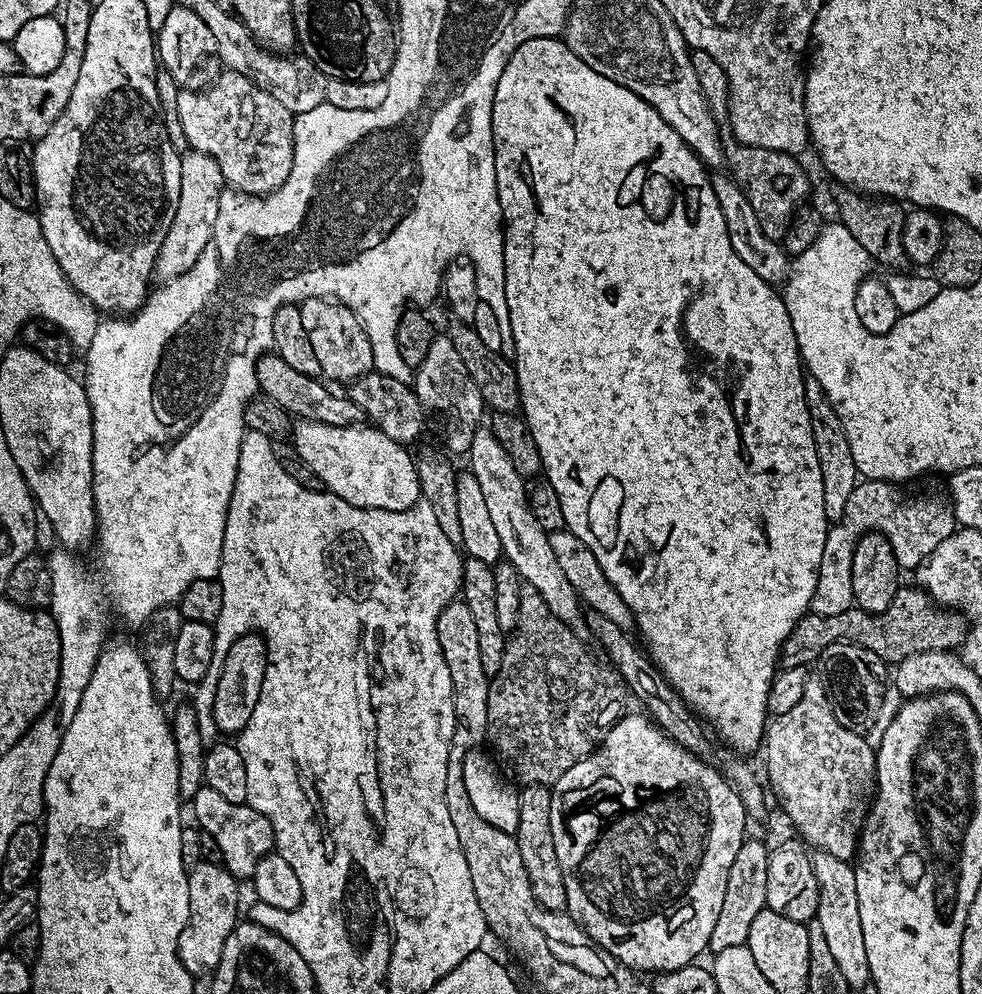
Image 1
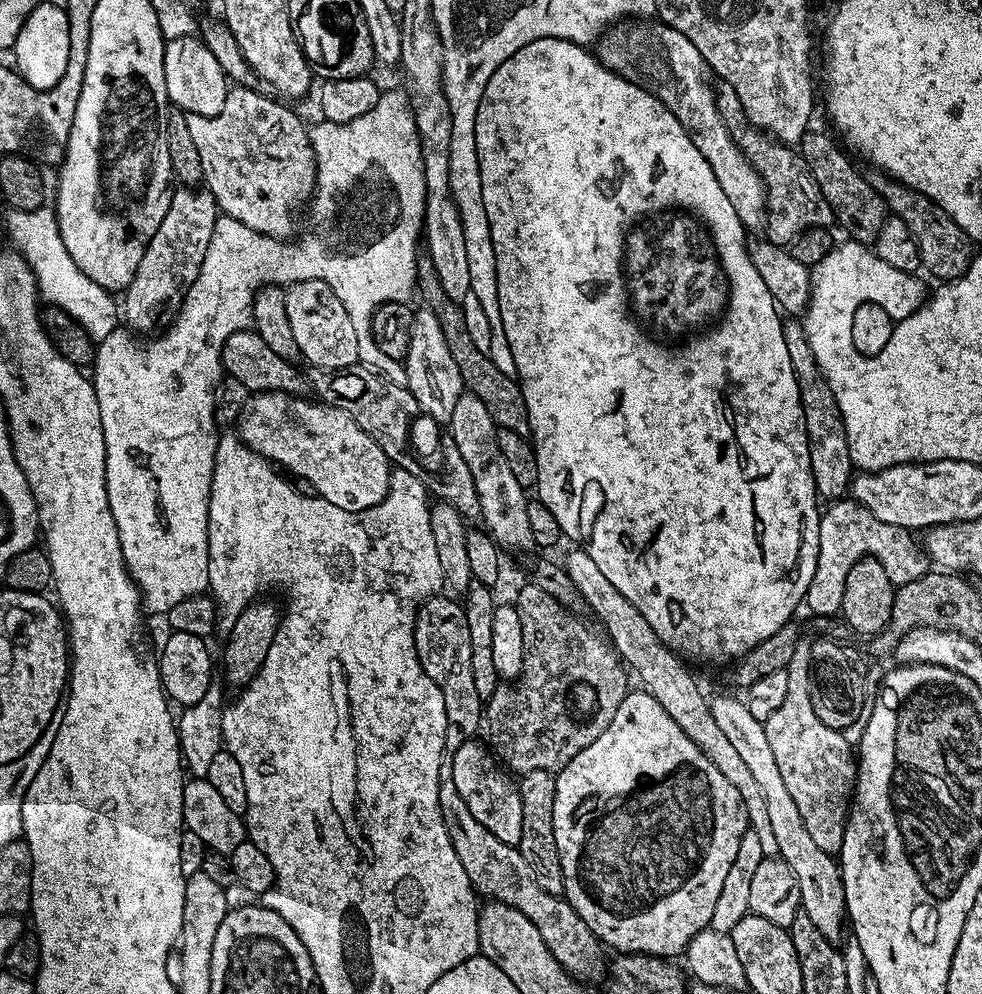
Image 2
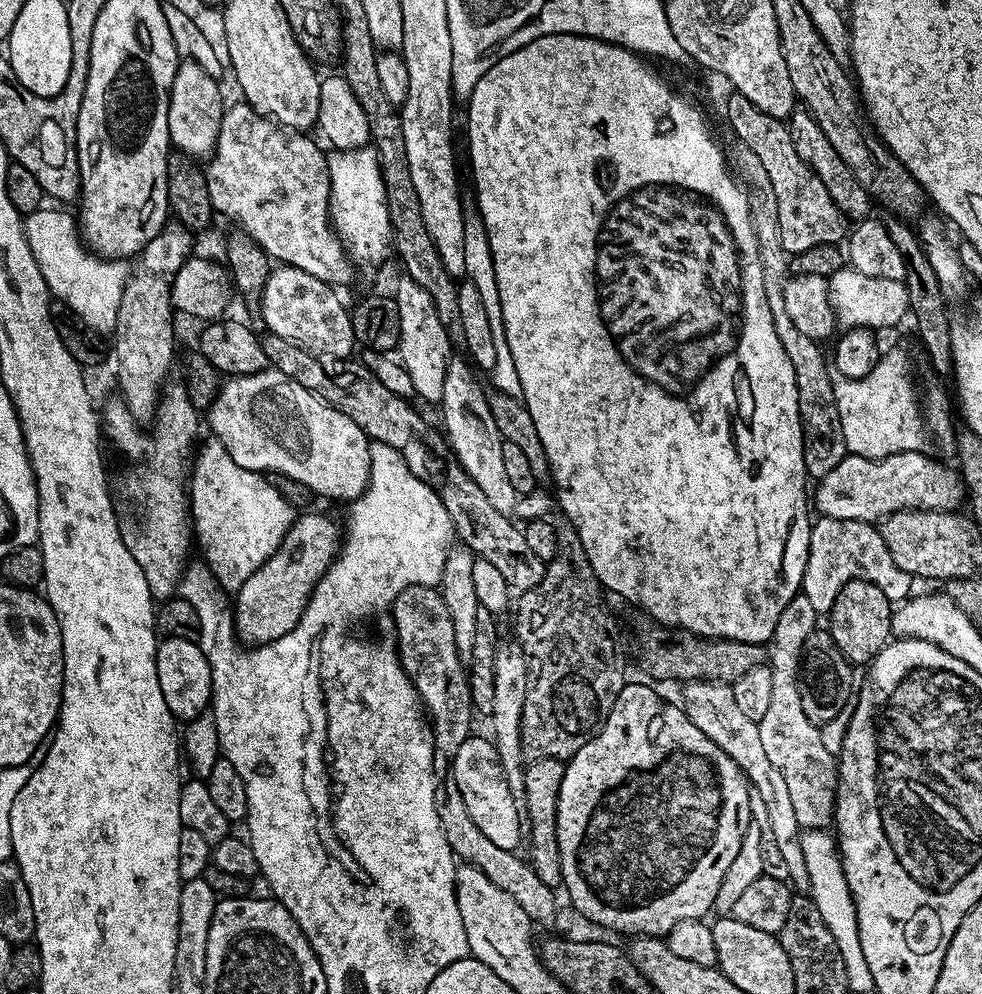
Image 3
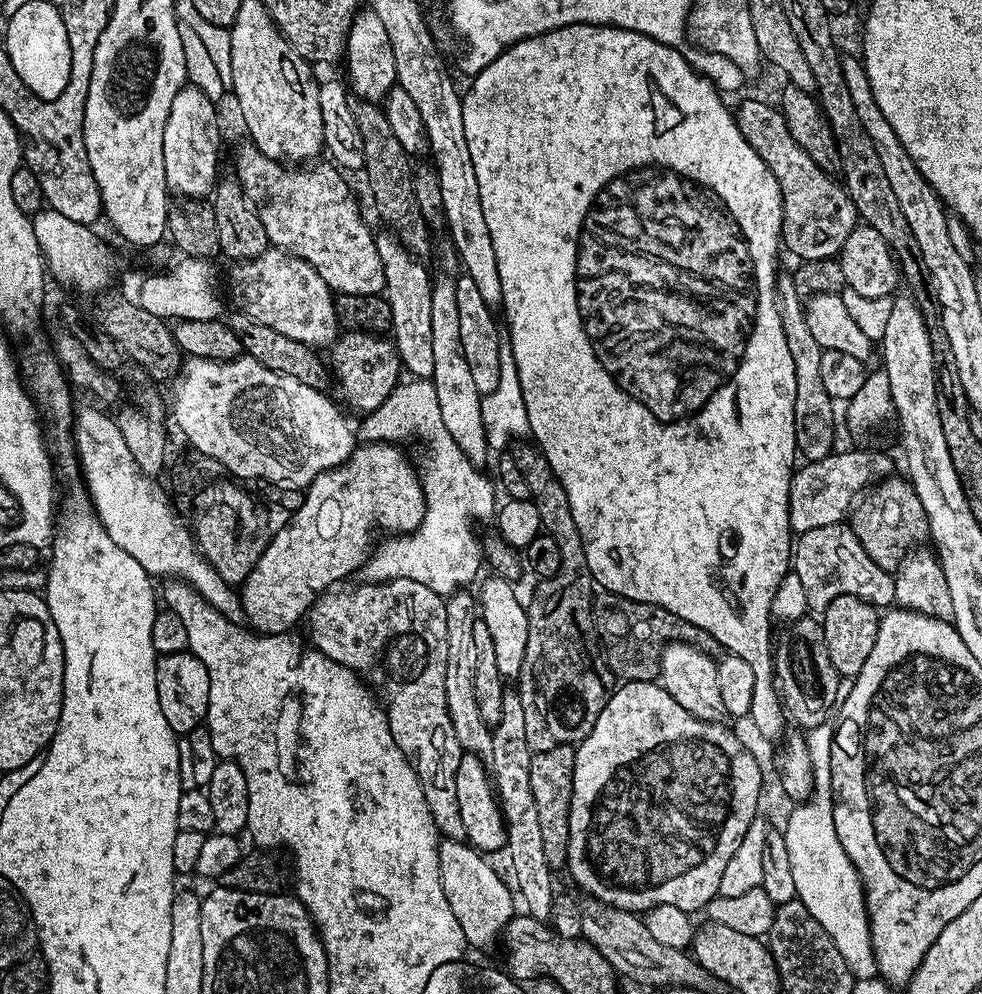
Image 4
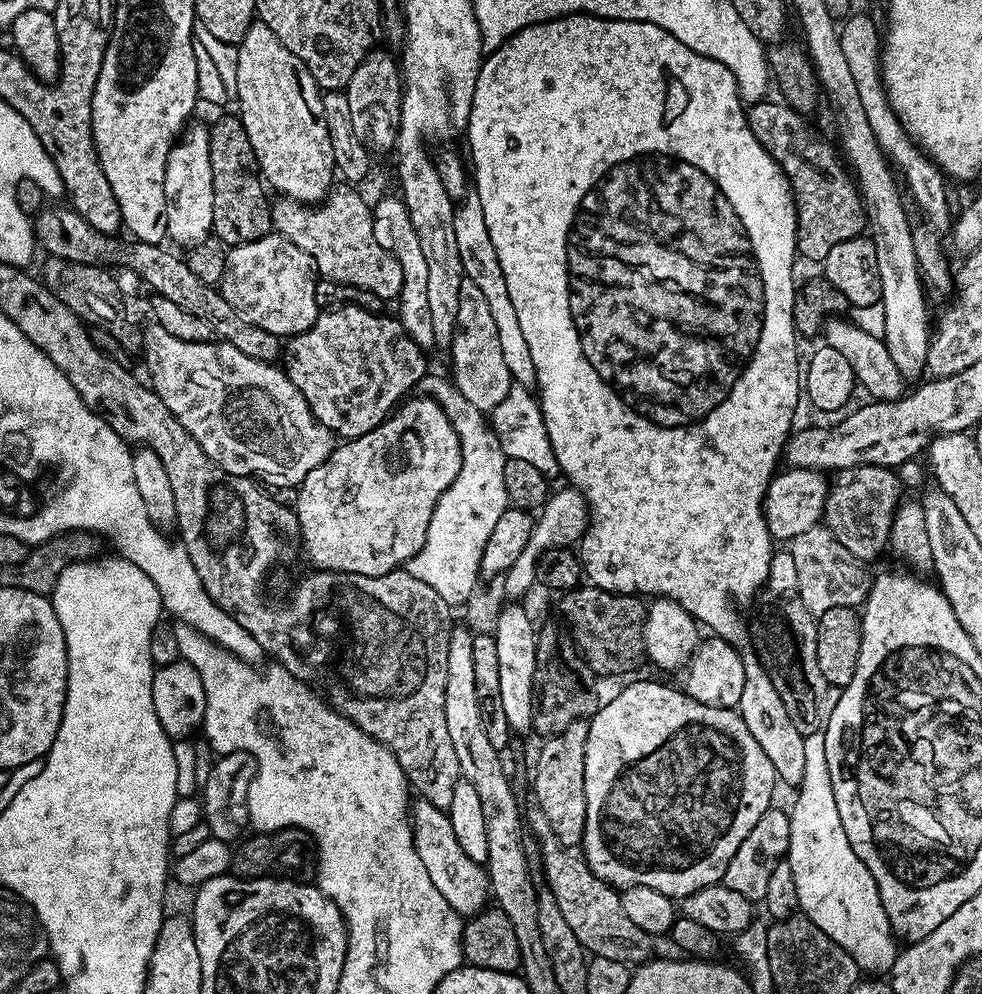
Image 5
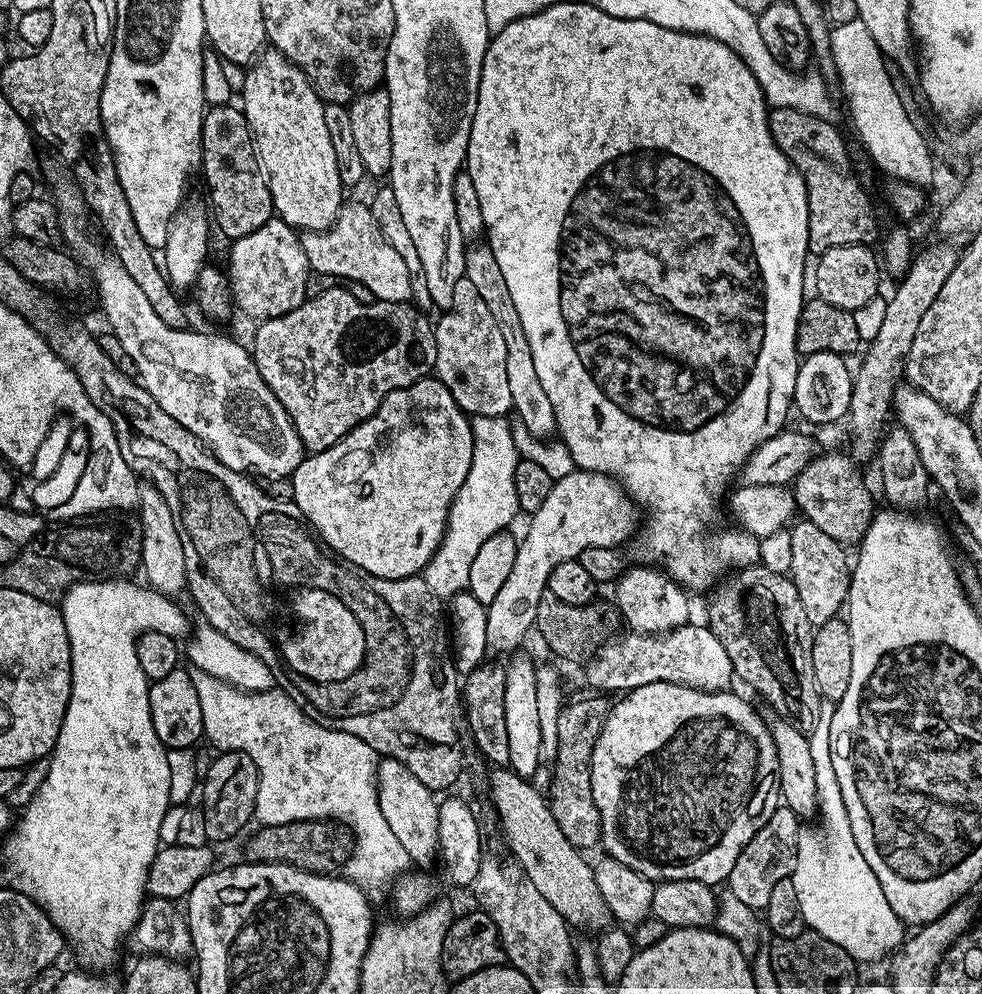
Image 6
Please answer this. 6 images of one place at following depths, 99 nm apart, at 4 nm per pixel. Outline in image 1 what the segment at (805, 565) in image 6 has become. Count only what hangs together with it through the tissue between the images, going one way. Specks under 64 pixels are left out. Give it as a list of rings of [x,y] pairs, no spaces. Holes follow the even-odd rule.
[[[861,479],[846,501],[846,510],[829,527],[826,546],[822,546],[822,562],[818,566],[818,582],[814,586],[814,598],[810,611],[814,614],[842,614],[842,610],[853,607],[852,603],[852,559],[854,546],[864,532],[883,532],[887,536],[894,554],[900,557],[904,570],[915,570],[928,559],[928,555],[955,532],[958,525],[951,507],[940,500],[920,500],[917,504],[903,504],[892,493],[893,485],[886,480]]]

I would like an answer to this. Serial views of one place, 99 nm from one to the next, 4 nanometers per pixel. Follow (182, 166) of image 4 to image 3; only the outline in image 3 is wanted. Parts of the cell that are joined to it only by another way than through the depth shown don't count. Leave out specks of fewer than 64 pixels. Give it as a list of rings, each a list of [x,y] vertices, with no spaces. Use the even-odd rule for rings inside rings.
[[[185,59],[177,63],[174,82],[168,95],[168,138],[177,153],[184,153],[191,158],[211,157],[226,111],[220,82],[217,77],[206,74],[206,70],[202,70],[202,66],[192,60]]]

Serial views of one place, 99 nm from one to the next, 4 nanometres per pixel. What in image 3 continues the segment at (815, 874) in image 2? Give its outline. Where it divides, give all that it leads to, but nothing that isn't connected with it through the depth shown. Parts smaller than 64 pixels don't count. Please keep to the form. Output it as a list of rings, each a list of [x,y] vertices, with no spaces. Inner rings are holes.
[[[694,680],[685,683],[683,688],[684,713],[688,715],[690,722],[694,722],[694,726],[698,726],[698,730],[702,730],[702,734],[706,734],[706,738],[710,738],[710,742],[714,742],[714,746],[734,758],[734,762],[748,777],[751,787],[756,788],[758,794],[762,794],[762,803],[766,806],[766,815],[770,817],[774,839],[778,842],[778,850],[782,850],[782,859],[786,862],[788,880],[797,889],[807,889],[806,858],[802,858],[800,845],[802,829],[798,818],[794,818],[794,805],[790,802],[790,790],[786,790],[786,778],[782,778],[778,766],[770,762],[770,757],[762,746],[759,723],[742,714],[742,709],[738,707],[731,687],[727,684],[717,684],[715,680]]]

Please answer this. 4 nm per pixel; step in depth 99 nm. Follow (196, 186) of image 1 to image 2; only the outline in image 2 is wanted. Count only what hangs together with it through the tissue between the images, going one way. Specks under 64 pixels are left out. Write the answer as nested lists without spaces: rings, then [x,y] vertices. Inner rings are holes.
[[[180,186],[173,191],[166,218],[154,230],[130,286],[122,293],[122,320],[129,329],[155,333],[176,319],[184,294],[206,258],[217,215],[216,200],[207,190]]]

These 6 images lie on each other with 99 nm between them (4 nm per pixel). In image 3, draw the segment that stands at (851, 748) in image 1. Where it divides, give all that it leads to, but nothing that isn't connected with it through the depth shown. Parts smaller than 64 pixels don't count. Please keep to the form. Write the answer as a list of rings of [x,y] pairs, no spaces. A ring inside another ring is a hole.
[[[803,594],[794,597],[786,610],[782,610],[782,618],[778,618],[778,626],[774,626],[770,641],[774,690],[770,707],[758,721],[762,746],[770,762],[778,766],[782,778],[786,778],[786,790],[790,790],[790,802],[794,805],[794,818],[798,818],[804,830],[827,829],[833,823],[836,811],[838,760],[833,749],[825,744],[821,729],[806,718],[800,693],[800,657],[804,654],[804,640],[817,631],[816,620],[818,614],[814,605]]]

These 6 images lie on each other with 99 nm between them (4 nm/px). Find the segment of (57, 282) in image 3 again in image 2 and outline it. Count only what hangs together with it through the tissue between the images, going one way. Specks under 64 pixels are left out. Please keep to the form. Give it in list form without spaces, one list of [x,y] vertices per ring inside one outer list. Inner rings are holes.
[[[45,206],[29,212],[9,211],[8,236],[12,239],[11,247],[24,257],[32,267],[36,276],[36,286],[41,297],[44,296],[53,308],[66,310],[97,342],[105,340],[111,332],[118,328],[118,300],[113,293],[106,291],[98,282],[86,278],[78,266],[74,266],[74,258],[62,246],[62,236],[58,230],[55,211]]]

